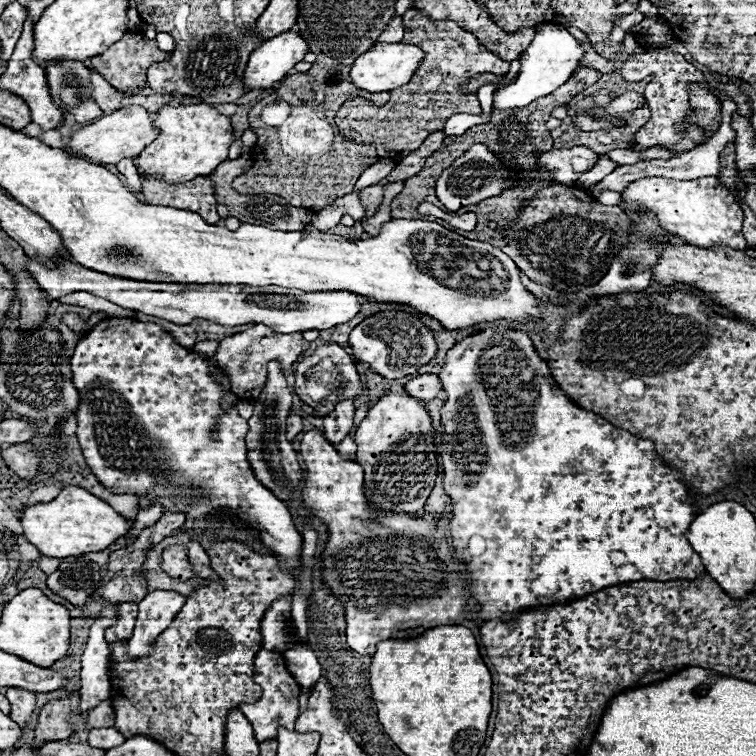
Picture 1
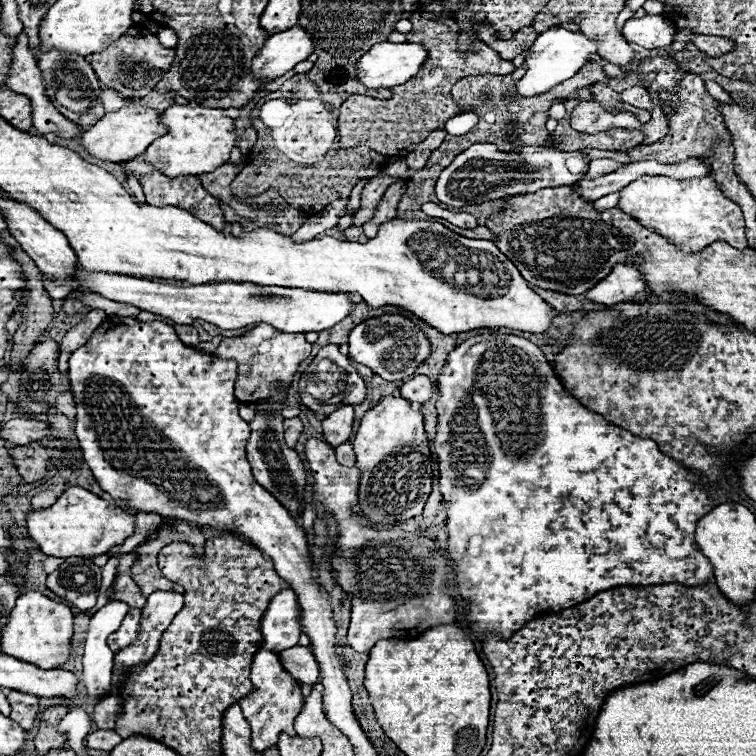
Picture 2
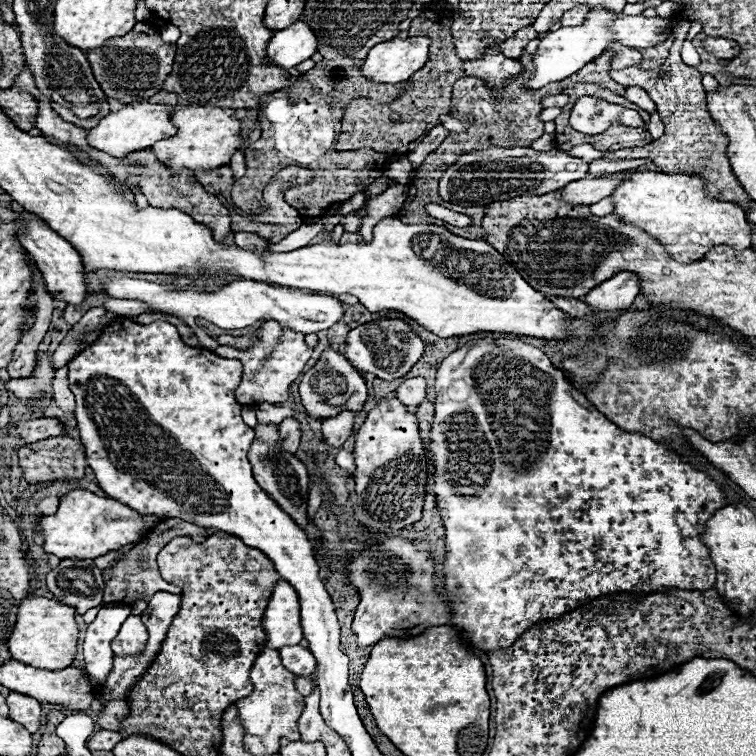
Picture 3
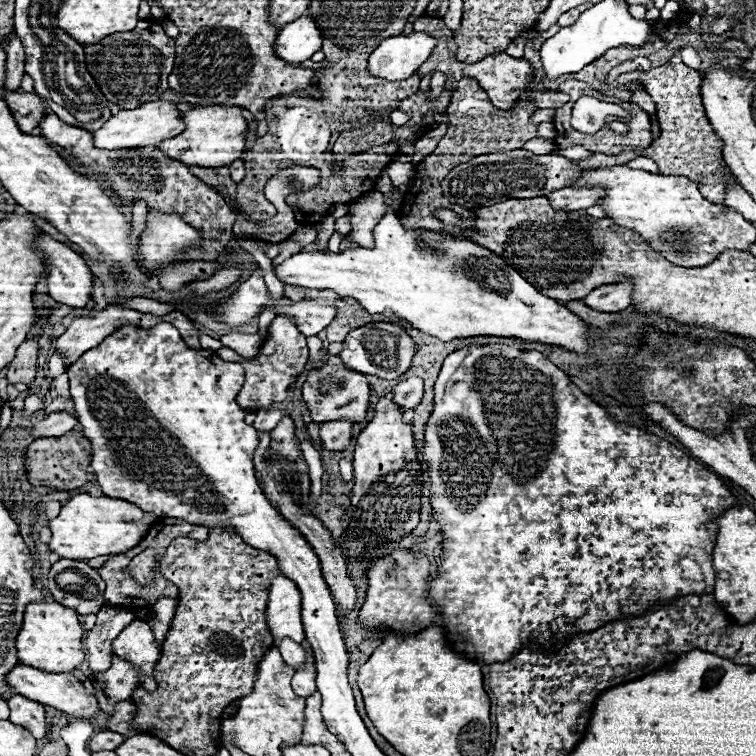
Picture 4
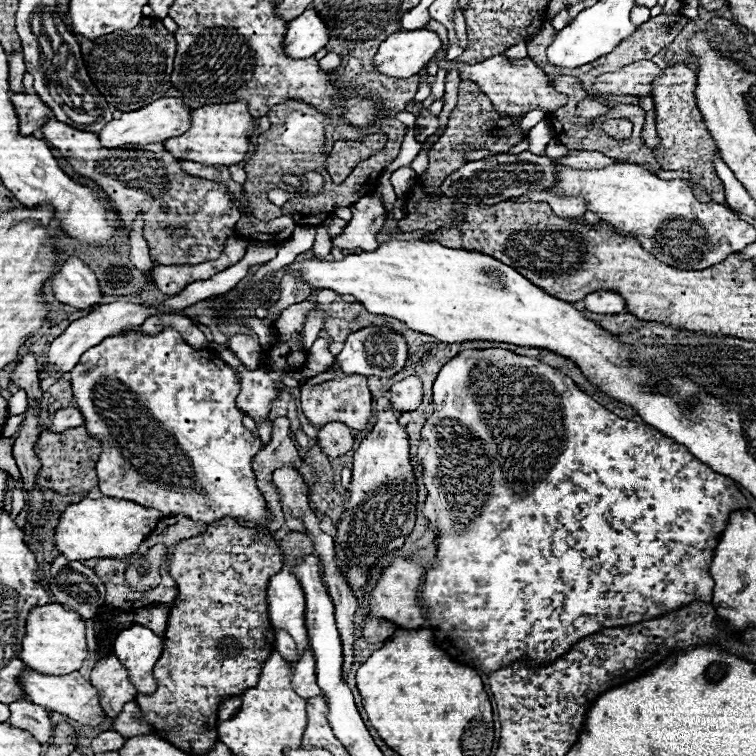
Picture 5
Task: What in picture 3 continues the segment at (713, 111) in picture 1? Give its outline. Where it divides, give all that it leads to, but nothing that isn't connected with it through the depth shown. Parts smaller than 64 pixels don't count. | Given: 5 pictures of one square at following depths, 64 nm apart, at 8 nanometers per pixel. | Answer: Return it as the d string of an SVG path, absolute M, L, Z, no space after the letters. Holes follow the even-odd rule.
M678 22L674 26L674 42L670 48L670 56L666 62L656 70L640 70L636 66L624 68L624 70L610 70L612 80L616 80L622 86L640 86L648 92L648 96L656 102L658 114L666 126L664 136L636 148L626 148L626 152L604 152L604 160L632 160L645 158L652 160L656 166L660 166L666 174L678 174L678 170L696 170L698 176L708 180L708 192L720 200L736 202L736 176L730 168L730 158L726 154L728 150L728 136L722 132L722 128L716 126L716 120L708 112L706 102L706 90L702 86L702 74L696 68L686 66L680 60L682 42L688 38L690 22Z

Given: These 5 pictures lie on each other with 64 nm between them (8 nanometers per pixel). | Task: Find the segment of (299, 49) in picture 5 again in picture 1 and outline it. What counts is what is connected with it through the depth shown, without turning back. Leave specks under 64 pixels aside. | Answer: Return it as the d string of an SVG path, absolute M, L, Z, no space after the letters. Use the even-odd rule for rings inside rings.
M286 32L266 40L250 54L244 70L244 86L248 90L268 90L284 80L288 72L304 60L308 44L298 32Z

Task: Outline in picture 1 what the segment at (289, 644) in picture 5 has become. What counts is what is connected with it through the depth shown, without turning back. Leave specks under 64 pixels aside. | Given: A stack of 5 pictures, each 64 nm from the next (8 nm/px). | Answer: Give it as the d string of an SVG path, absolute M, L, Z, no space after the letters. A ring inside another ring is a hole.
M296 644L284 652L290 674L302 688L312 688L320 680L320 662L308 644Z

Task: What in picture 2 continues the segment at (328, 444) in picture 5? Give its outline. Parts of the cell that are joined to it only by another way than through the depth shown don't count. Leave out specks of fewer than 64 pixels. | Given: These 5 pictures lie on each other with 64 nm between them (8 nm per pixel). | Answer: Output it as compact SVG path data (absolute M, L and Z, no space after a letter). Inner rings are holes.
M342 404L336 412L332 412L330 416L326 416L322 420L322 428L324 428L324 440L330 446L340 446L350 438L352 432L352 420L354 420L354 408Z

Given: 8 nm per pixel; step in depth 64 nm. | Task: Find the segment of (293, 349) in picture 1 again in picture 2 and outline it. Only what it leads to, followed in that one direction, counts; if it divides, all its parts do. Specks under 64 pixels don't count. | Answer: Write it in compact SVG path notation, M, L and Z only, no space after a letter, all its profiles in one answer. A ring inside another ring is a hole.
M260 324L242 336L224 338L216 350L216 358L238 362L238 378L234 384L236 398L240 402L256 402L268 398L274 392L274 382L282 384L286 390L298 374L300 364L310 356L310 350L312 344L304 340L304 334L284 334L278 332L274 326Z

